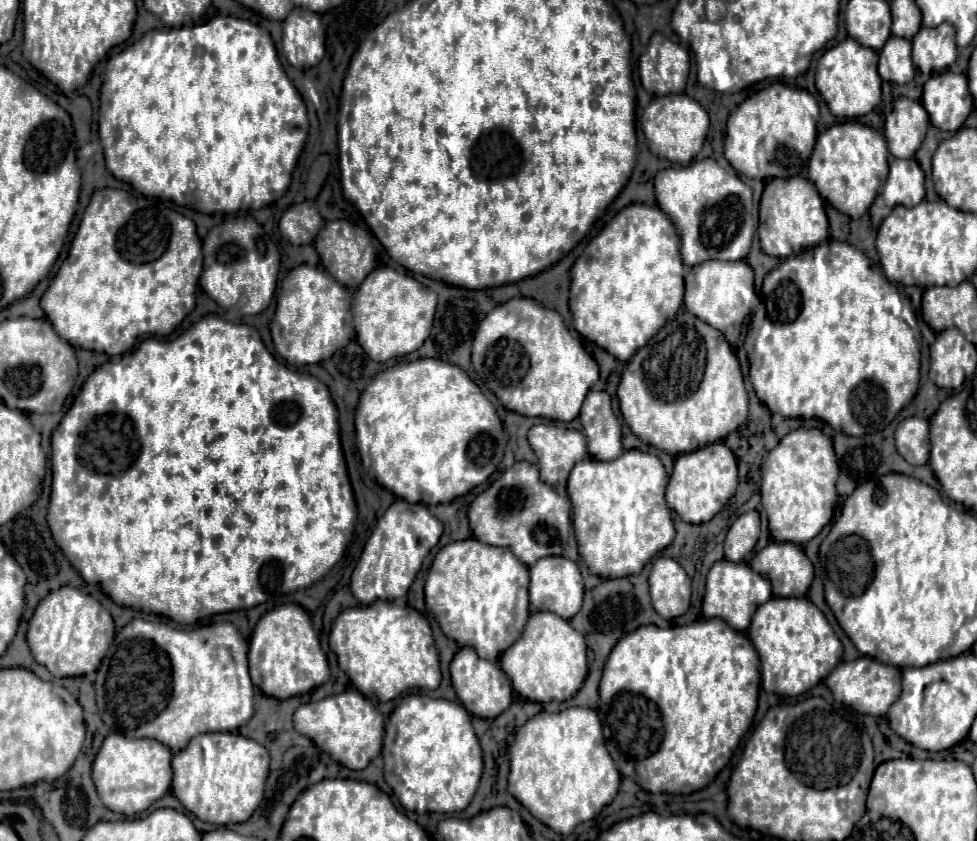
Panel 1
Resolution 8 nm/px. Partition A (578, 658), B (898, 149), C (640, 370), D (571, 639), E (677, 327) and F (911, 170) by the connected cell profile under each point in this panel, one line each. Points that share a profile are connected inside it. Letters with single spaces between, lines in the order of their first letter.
A D
B
C E
F

